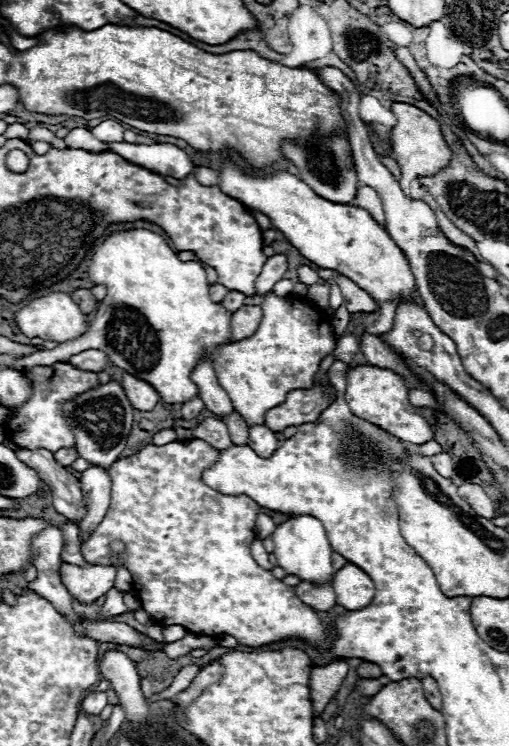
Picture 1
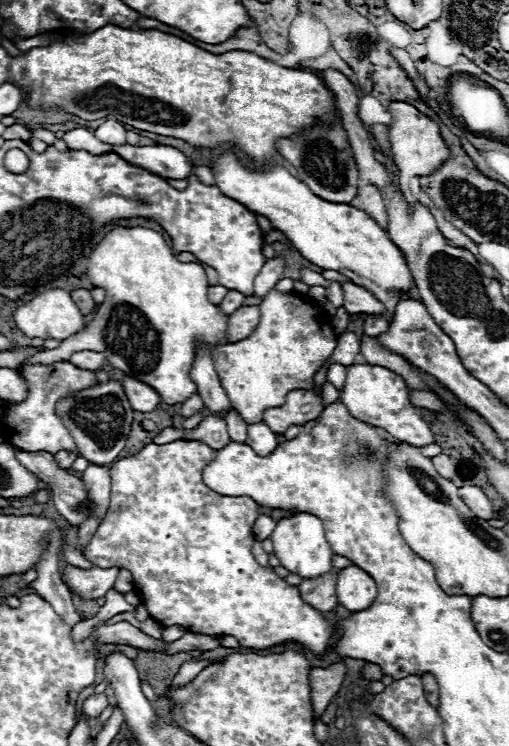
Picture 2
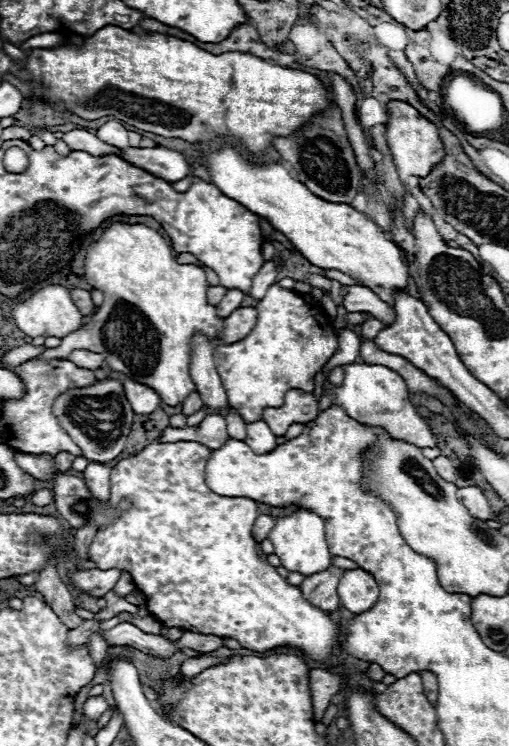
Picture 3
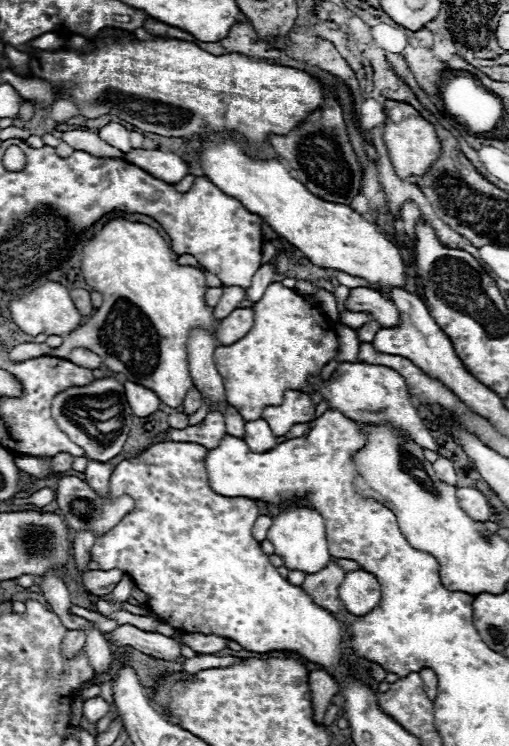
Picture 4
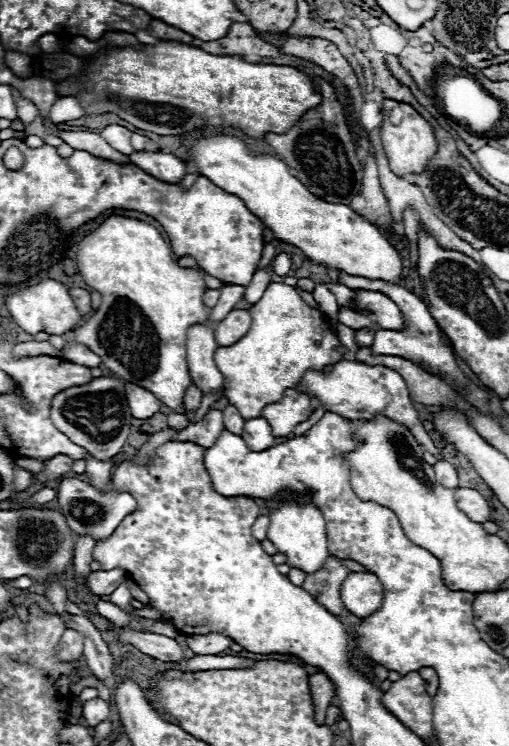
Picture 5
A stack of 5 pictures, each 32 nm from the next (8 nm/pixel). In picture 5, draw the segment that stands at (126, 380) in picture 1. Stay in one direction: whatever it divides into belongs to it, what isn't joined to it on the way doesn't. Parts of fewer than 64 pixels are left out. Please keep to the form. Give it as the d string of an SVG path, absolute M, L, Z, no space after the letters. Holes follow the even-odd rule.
M126 384L126 398L128 398L128 406L130 406L130 414L138 420L150 418L156 412L160 412L160 402L144 388L134 386L134 384Z

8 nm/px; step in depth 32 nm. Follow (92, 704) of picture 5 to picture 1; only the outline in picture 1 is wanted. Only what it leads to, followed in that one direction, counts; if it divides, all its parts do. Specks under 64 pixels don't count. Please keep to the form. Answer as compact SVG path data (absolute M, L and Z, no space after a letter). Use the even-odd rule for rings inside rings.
M92 692L92 694L88 694L88 696L84 698L82 710L84 710L86 714L90 714L90 716L98 716L98 714L104 710L106 704L108 704L108 698L106 698L104 692Z

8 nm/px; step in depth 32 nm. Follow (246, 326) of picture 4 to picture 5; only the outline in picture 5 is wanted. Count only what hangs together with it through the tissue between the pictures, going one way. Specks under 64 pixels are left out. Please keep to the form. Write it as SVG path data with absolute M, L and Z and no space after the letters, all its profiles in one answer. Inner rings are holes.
M232 310L222 322L216 326L216 342L218 346L232 346L250 330L250 312L248 310Z

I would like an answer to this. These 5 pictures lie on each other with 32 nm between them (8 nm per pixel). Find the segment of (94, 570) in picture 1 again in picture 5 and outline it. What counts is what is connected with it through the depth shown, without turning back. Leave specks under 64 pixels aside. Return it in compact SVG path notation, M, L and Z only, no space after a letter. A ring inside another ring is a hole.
M112 568L112 570L98 570L88 576L88 588L98 594L98 596L108 596L112 594L124 580L126 572L122 568Z

